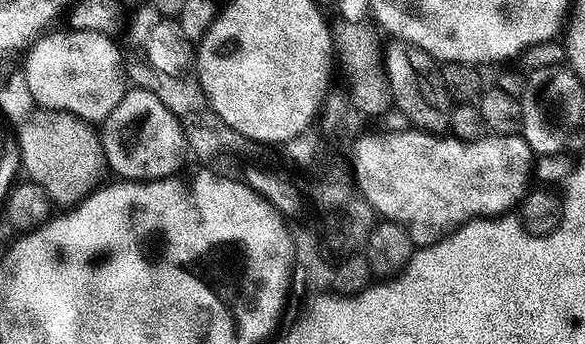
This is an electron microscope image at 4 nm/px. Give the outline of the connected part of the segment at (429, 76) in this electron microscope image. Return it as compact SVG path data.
M390 39L384 45L382 64L386 68L388 83L392 87L394 108L408 115L413 128L435 135L445 134L450 127L452 98L442 82L439 62L420 51L420 47L409 45L406 41Z

